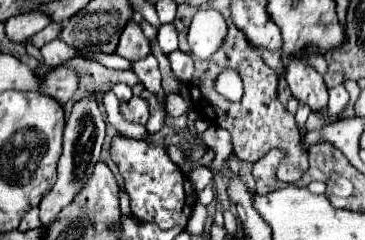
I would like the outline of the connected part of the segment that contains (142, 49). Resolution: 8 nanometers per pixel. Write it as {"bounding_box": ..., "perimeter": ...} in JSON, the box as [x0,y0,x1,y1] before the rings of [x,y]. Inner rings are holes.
{"bounding_box":[116,22,150,60],"perimeter":[[[130,22],[128,28],[124,28],[122,36],[120,36],[120,42],[118,42],[118,48],[116,48],[116,54],[126,58],[126,60],[142,60],[150,54],[150,42],[148,38],[142,34],[140,26]]]}

